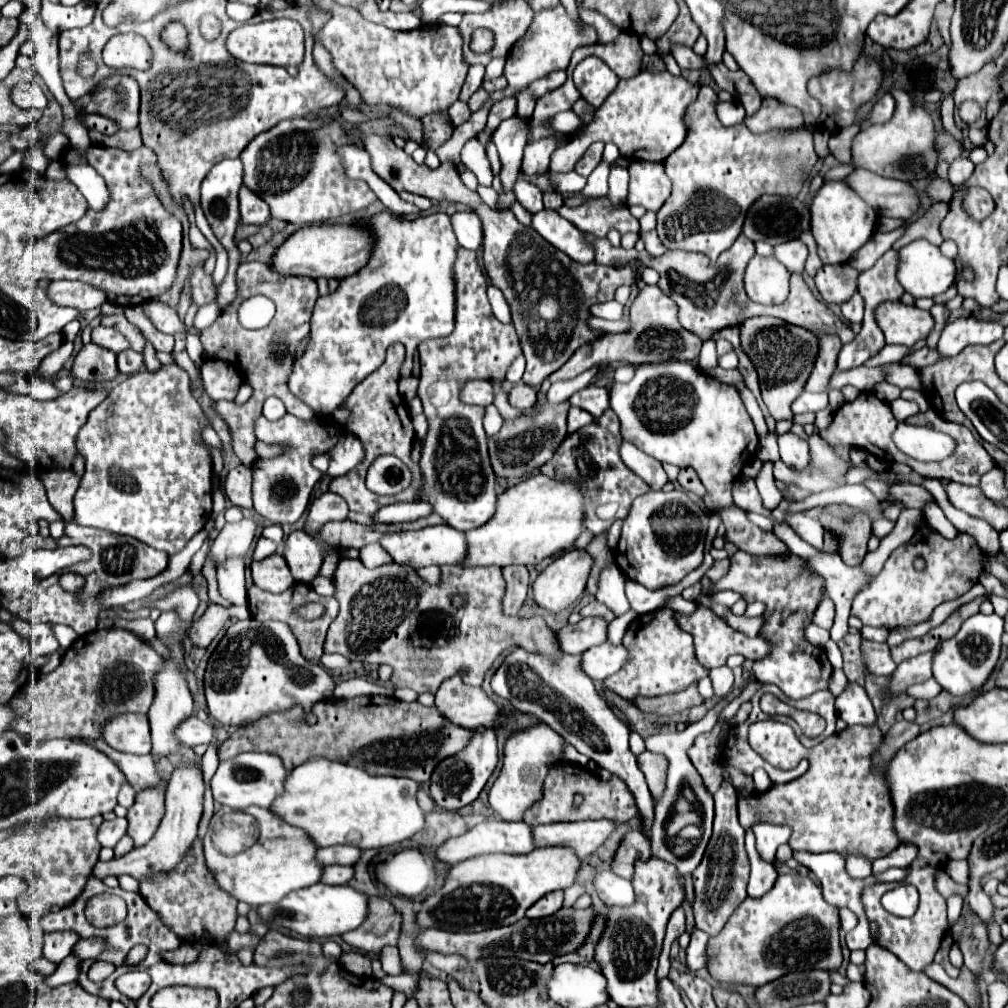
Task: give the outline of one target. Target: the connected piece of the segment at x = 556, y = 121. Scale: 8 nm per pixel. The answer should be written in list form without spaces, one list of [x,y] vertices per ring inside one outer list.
[[[569,110],[569,112],[559,112],[553,118],[549,118],[549,126],[553,130],[559,130],[561,134],[571,134],[581,126],[581,120],[577,116],[573,116]]]

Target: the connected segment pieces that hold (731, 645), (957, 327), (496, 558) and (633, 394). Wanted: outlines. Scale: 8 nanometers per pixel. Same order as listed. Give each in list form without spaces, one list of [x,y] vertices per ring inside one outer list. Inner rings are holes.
[[[697,606],[697,610],[693,614],[677,614],[673,612],[677,624],[689,632],[693,636],[693,644],[695,644],[695,656],[697,660],[707,668],[717,668],[723,666],[729,656],[734,654],[741,654],[745,659],[756,661],[765,657],[765,654],[769,654],[769,644],[763,640],[763,638],[747,638],[745,634],[733,630],[723,618],[719,618],[715,612],[703,608],[703,606]]]
[[[973,316],[959,318],[945,326],[937,348],[945,356],[957,356],[965,346],[991,344],[1003,336],[1003,326],[997,322],[979,322]]]
[[[543,474],[529,476],[521,484],[511,486],[497,496],[497,510],[489,522],[465,532],[469,548],[461,566],[535,566],[549,556],[571,550],[573,542],[583,532],[581,520],[583,498],[577,486],[545,478]]]
[[[675,360],[661,362],[661,364],[645,364],[645,366],[637,366],[635,378],[633,378],[631,382],[627,382],[627,384],[615,384],[615,386],[613,386],[613,390],[611,390],[611,408],[613,408],[613,412],[615,412],[615,414],[619,416],[619,420],[621,420],[621,434],[623,434],[623,438],[625,438],[627,442],[635,444],[639,450],[643,450],[645,454],[657,458],[659,462],[669,462],[669,464],[675,464],[675,466],[691,466],[691,468],[699,474],[699,480],[701,480],[701,484],[703,484],[705,490],[707,490],[707,494],[703,496],[703,504],[705,504],[711,512],[719,512],[721,508],[733,504],[731,490],[733,490],[735,478],[739,476],[739,468],[745,464],[745,460],[755,458],[755,454],[757,454],[757,444],[759,444],[759,436],[757,436],[757,432],[755,432],[755,426],[753,426],[753,422],[751,422],[751,418],[749,418],[749,414],[747,414],[747,410],[745,410],[745,406],[743,406],[743,402],[741,402],[741,398],[739,398],[739,394],[737,394],[737,390],[735,390],[733,386],[723,384],[723,382],[719,382],[719,380],[715,380],[715,378],[699,372],[691,362],[685,362],[685,368],[683,368],[683,362],[675,362]]]

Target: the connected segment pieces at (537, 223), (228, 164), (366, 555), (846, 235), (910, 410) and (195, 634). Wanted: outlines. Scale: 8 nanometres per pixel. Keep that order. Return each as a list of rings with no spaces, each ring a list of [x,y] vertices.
[[[541,210],[533,214],[533,228],[557,250],[565,252],[579,264],[595,262],[595,248],[585,240],[585,234],[555,210]]]
[[[223,160],[217,166],[211,168],[211,172],[205,176],[201,184],[201,208],[203,214],[215,234],[215,238],[223,244],[229,246],[233,244],[233,234],[239,224],[239,202],[237,202],[237,192],[243,186],[243,166],[241,160]]]
[[[369,544],[365,548],[359,550],[359,560],[367,566],[367,568],[377,568],[383,564],[393,562],[391,556],[381,548],[381,544]]]
[[[841,180],[825,182],[823,188],[813,198],[811,206],[811,234],[817,242],[817,254],[823,264],[843,264],[847,262],[875,232],[877,212],[861,200],[849,186]]]
[[[897,398],[897,400],[891,402],[891,410],[893,410],[893,416],[895,416],[899,422],[905,422],[909,416],[915,416],[915,414],[919,412],[919,406],[917,406],[915,402]]]
[[[211,604],[207,612],[197,622],[193,622],[193,628],[189,630],[189,640],[199,648],[207,648],[211,640],[217,636],[217,632],[223,628],[227,618],[229,618],[227,608]]]

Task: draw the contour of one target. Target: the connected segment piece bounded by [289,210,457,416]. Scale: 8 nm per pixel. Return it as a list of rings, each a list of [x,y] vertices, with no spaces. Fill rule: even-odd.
[[[387,210],[367,218],[355,218],[355,224],[365,226],[373,234],[373,252],[369,262],[351,276],[339,280],[339,288],[333,294],[319,296],[311,318],[311,342],[307,350],[295,360],[293,374],[289,376],[289,388],[297,398],[309,404],[317,414],[331,414],[351,394],[351,390],[379,368],[385,360],[385,350],[393,342],[401,342],[407,348],[407,368],[413,360],[417,346],[423,340],[447,336],[455,324],[455,298],[453,298],[453,258],[457,256],[457,238],[453,234],[447,214],[419,216],[407,220]]]

